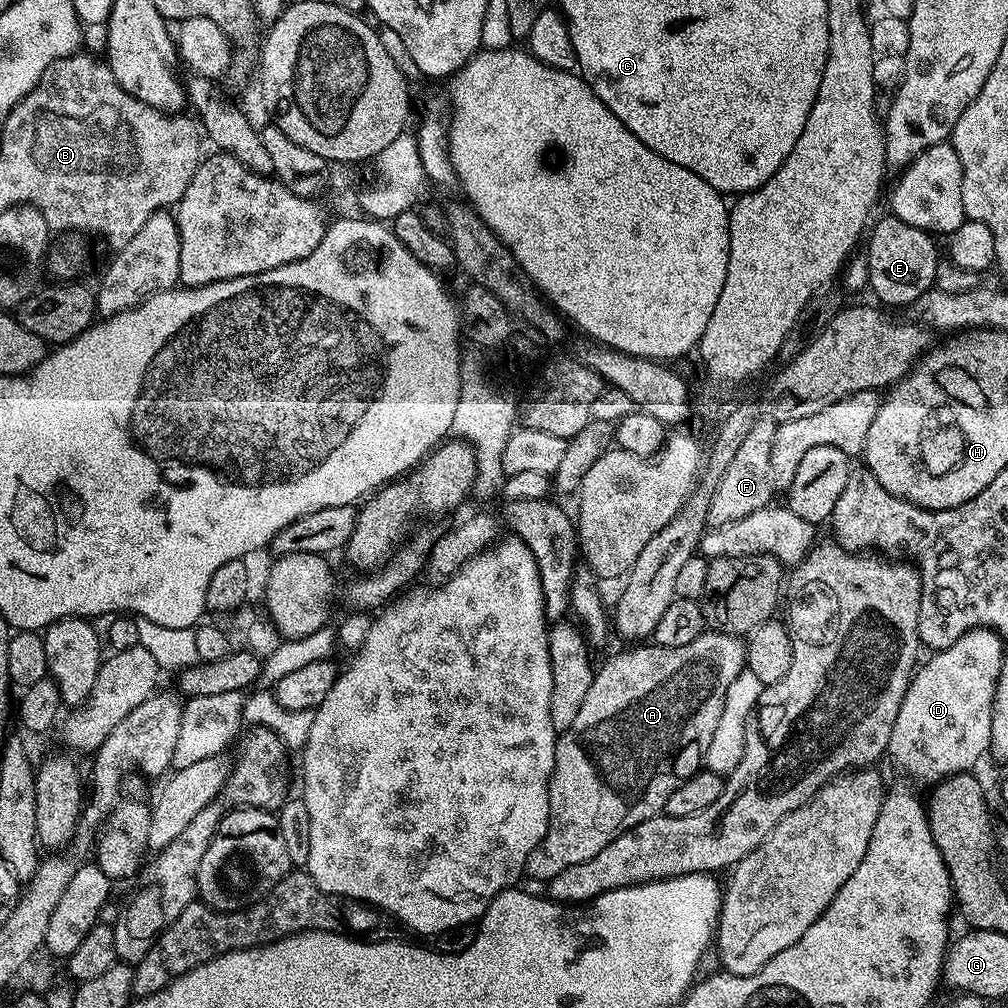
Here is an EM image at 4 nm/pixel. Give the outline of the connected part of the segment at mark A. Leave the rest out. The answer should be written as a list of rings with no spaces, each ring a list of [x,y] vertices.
[[[705,630],[694,642],[686,646],[674,646],[673,648],[638,648],[642,646],[632,646],[629,652],[620,652],[617,656],[612,656],[604,665],[595,669],[592,685],[586,693],[586,698],[582,702],[582,710],[578,710],[578,718],[574,718],[574,726],[570,730],[559,733],[556,742],[556,753],[554,754],[554,770],[548,783],[548,829],[542,838],[540,845],[532,851],[528,859],[526,869],[527,875],[533,876],[536,880],[547,882],[553,880],[566,866],[578,866],[578,862],[586,862],[598,854],[598,850],[603,850],[607,844],[614,842],[616,836],[626,834],[638,822],[646,822],[650,818],[661,815],[666,806],[666,798],[682,786],[686,778],[690,778],[696,772],[701,771],[706,754],[706,746],[710,746],[710,738],[714,738],[714,730],[718,726],[718,718],[722,718],[722,706],[726,702],[726,690],[734,678],[738,678],[740,672],[745,671],[748,659],[748,650],[745,641],[738,636],[731,636],[725,632],[715,630]]]

